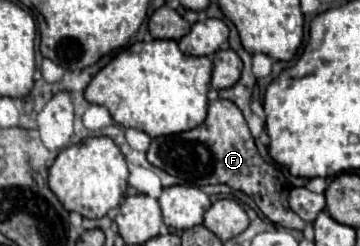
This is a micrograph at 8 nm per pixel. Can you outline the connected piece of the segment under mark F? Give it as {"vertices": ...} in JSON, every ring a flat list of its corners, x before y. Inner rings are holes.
{"vertices":[[230,100,210,102,208,116,198,128,172,136,152,138,146,158,152,166,180,178,182,182,188,182,190,186,228,184,234,190,242,190,244,194,254,198,256,206,270,222,280,224,288,230,304,230,306,226,306,222,288,206,288,180,276,166,266,164,260,158,242,112]]}

